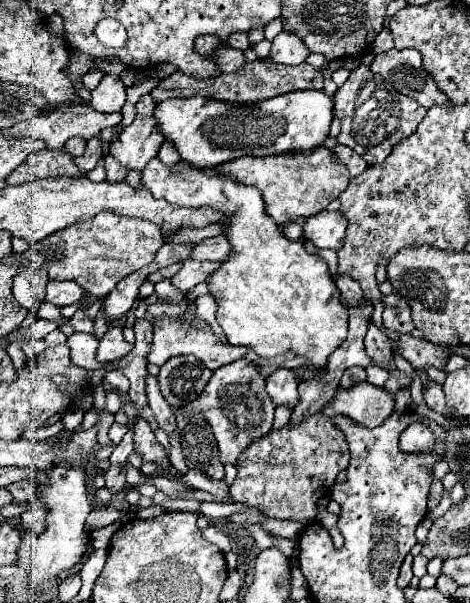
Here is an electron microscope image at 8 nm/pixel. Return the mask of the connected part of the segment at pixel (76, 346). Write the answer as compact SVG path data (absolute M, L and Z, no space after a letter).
M75 332L67 339L70 347L71 360L77 366L87 370L102 370L110 366L108 362L99 362L95 359L95 350L98 348L99 341L93 334Z

